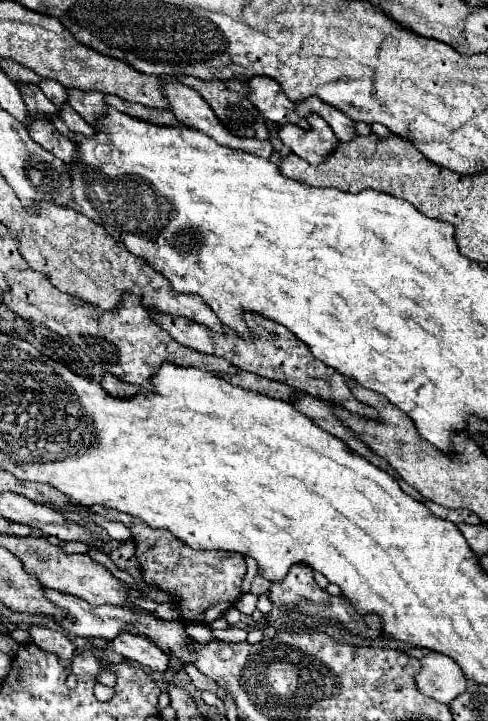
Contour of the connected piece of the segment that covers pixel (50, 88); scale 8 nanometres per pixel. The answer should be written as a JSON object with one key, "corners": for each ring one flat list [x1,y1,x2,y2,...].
{"corners":[[41,79,41,81,39,81,39,87,41,87,41,91,43,91,57,107,67,101,67,91,65,91,65,87,63,87,61,83,55,83,55,79]]}

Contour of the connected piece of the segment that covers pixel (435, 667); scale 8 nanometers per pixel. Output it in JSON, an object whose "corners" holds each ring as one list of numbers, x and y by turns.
{"corners":[[429,651,421,659,421,665,417,685,423,695,449,705,455,697,459,697,459,693,465,691,467,677,451,657]]}

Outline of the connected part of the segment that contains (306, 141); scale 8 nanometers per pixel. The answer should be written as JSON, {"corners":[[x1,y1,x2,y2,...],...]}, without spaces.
{"corners":[[307,115,305,119,309,123,307,131,297,125,281,125,279,139,295,155,299,155,311,165,317,165,323,161,323,157,327,157,333,151,331,147,335,147,337,137,319,115]]}

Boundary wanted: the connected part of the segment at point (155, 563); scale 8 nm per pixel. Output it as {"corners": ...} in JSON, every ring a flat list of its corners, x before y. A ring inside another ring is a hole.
{"corners":[[125,519,125,525,131,529,137,547,135,557,145,583,175,597,175,607,183,623,211,623,233,607,241,595,241,581,247,571,241,555,231,555,225,551,195,551,179,543,171,531,151,529,141,521]]}

